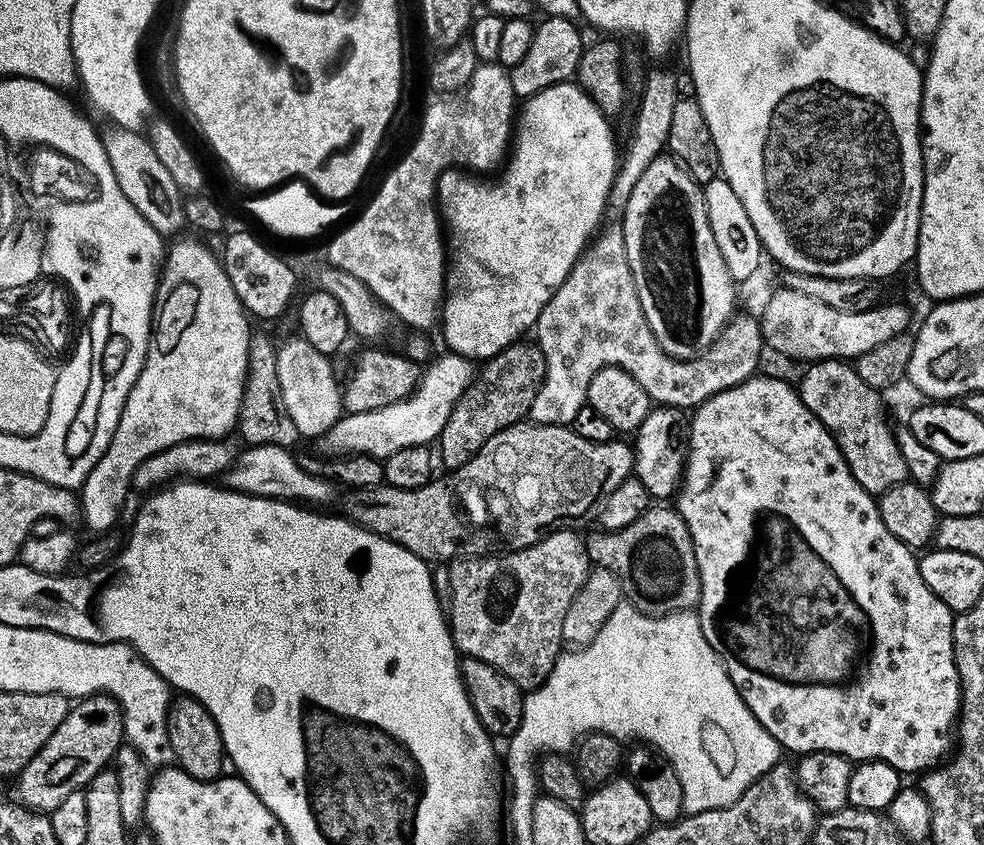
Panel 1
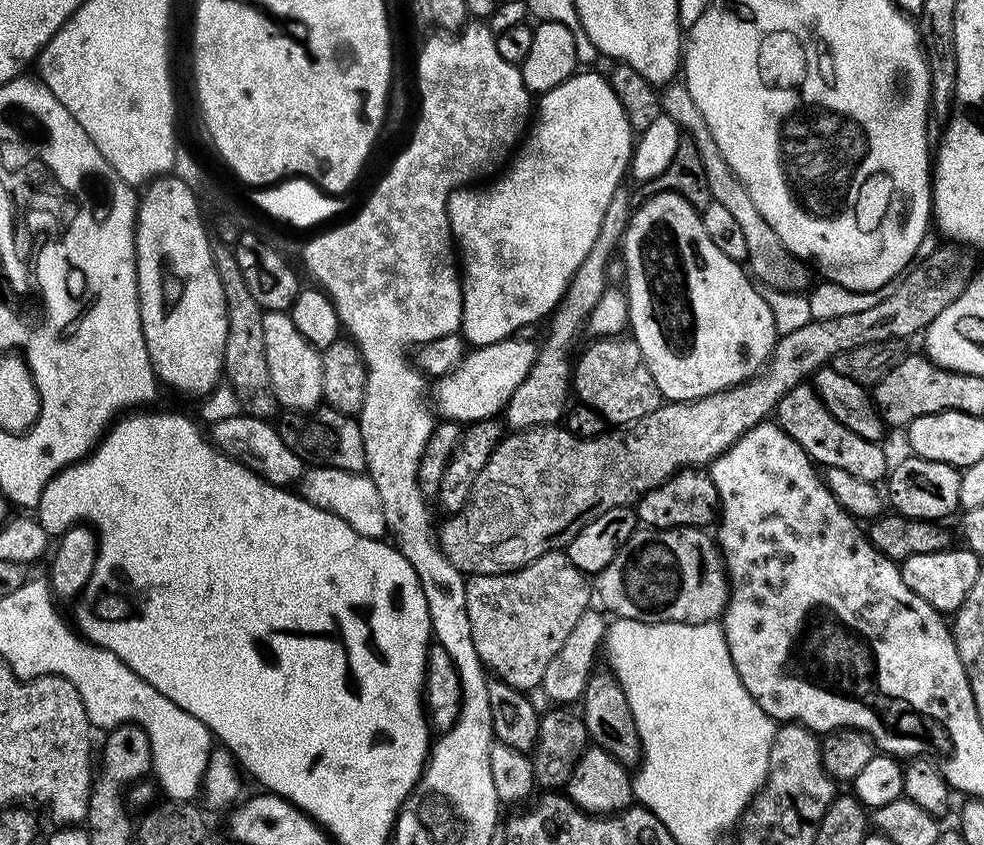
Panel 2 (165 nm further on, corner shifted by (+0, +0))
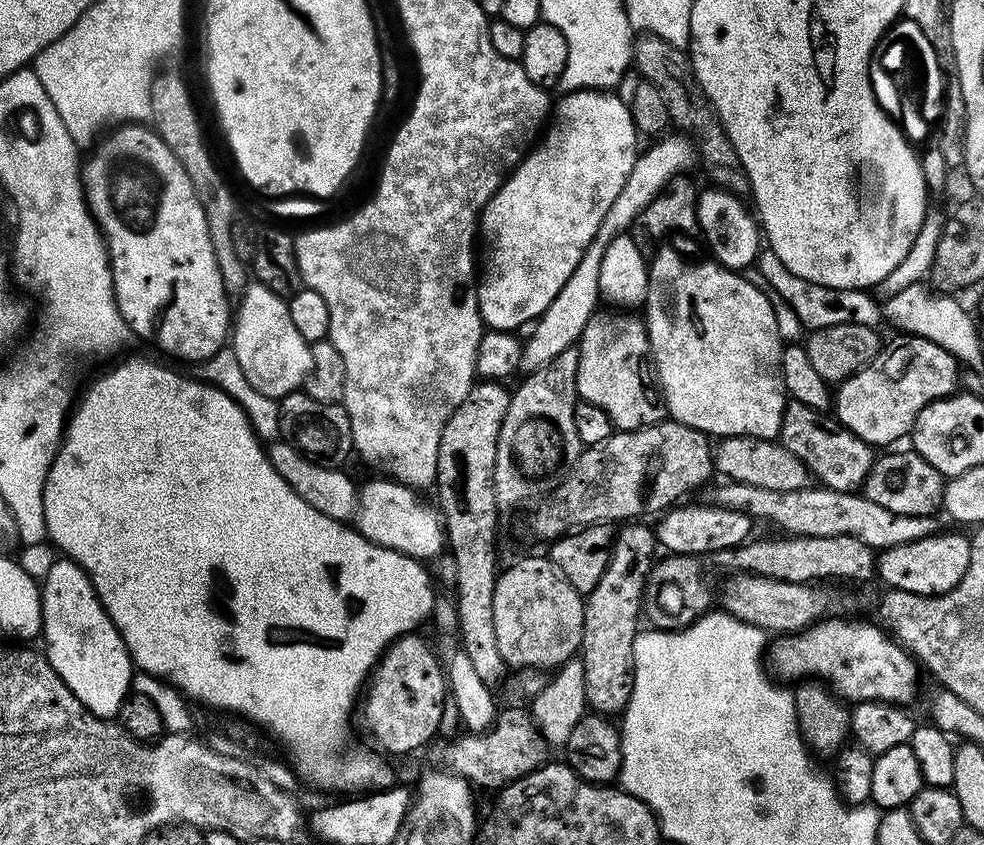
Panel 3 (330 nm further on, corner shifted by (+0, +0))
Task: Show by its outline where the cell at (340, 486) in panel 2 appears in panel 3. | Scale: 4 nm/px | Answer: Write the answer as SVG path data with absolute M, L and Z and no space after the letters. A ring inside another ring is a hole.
M391 478L368 480L361 483L356 497L354 527L370 542L418 561L429 562L446 548L446 533L443 519L435 507L420 505L416 501L417 493L404 484Z

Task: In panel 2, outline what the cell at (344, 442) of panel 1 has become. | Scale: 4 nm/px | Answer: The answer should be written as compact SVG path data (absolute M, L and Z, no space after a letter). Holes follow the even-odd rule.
M511 338L473 347L453 372L435 381L435 411L445 421L455 422L461 426L499 417L507 409L508 400L514 394L514 390L522 386L522 378L530 374L530 366L534 366L536 349L535 343Z

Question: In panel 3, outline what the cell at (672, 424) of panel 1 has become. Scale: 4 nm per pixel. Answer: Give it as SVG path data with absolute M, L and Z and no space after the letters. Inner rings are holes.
M684 502L679 506L667 509L657 519L661 520L654 524L657 545L665 553L674 556L703 558L704 555L707 557L711 553L721 552L727 548L737 548L753 535L754 521L752 517L746 516L742 512L735 512L729 508L719 508L711 502L705 502L705 504L688 503Z

